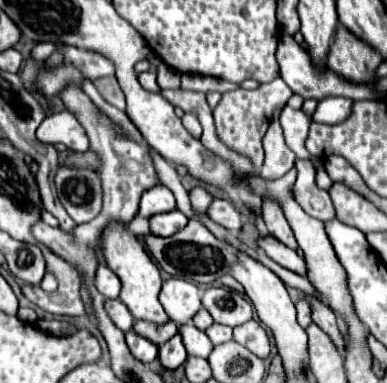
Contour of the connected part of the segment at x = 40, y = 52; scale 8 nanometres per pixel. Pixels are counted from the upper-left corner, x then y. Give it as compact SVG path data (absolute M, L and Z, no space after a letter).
M37 43L37 45L31 49L31 57L33 57L35 61L45 61L53 51L55 51L55 43Z

